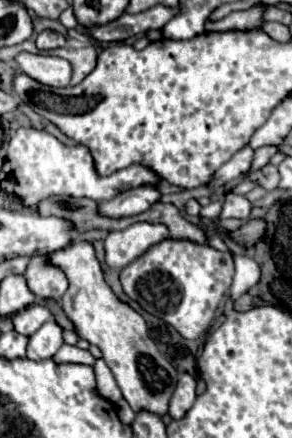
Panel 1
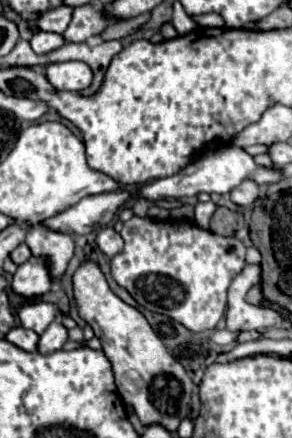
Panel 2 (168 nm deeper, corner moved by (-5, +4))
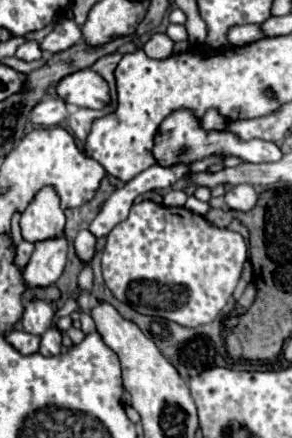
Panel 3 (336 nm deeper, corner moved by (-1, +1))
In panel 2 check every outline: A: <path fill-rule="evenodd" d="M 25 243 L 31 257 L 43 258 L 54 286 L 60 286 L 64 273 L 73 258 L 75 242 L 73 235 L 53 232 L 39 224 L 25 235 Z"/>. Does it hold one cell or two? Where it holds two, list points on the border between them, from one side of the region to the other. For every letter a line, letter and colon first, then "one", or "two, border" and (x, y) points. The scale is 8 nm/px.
A: one

